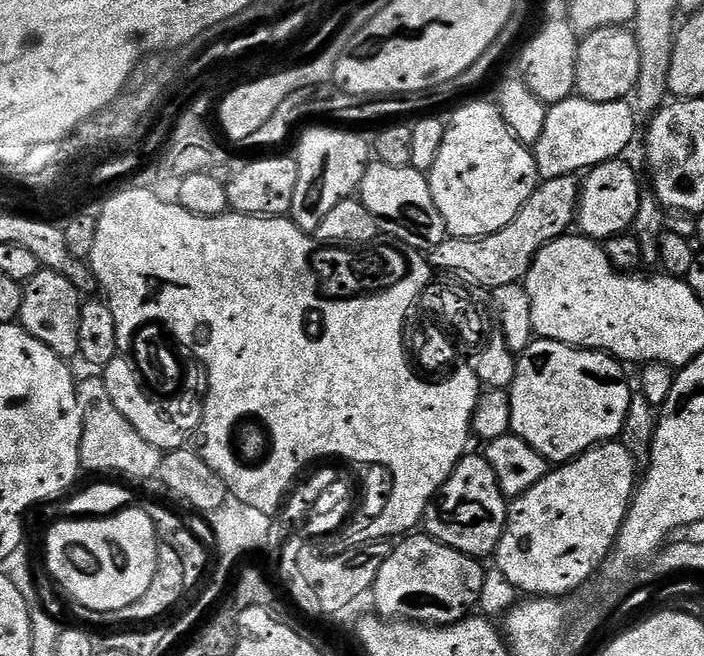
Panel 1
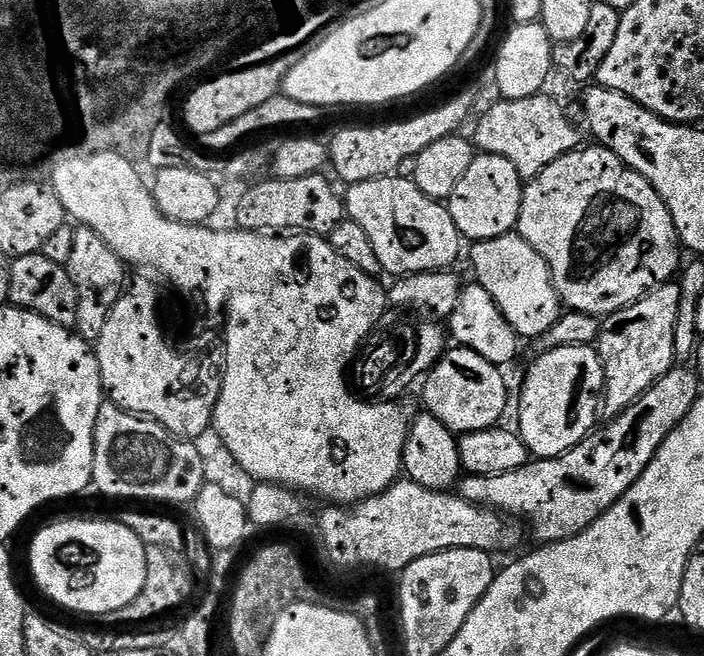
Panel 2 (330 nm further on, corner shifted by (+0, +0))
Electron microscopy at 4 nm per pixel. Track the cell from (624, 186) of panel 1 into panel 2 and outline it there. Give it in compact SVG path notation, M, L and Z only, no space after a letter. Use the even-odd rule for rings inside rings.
M591 147L567 152L525 183L515 231L542 254L565 309L607 318L629 308L650 290L669 283L681 271L682 245L674 218L670 218L666 202L662 202L654 186L642 174L627 168L609 148Z

